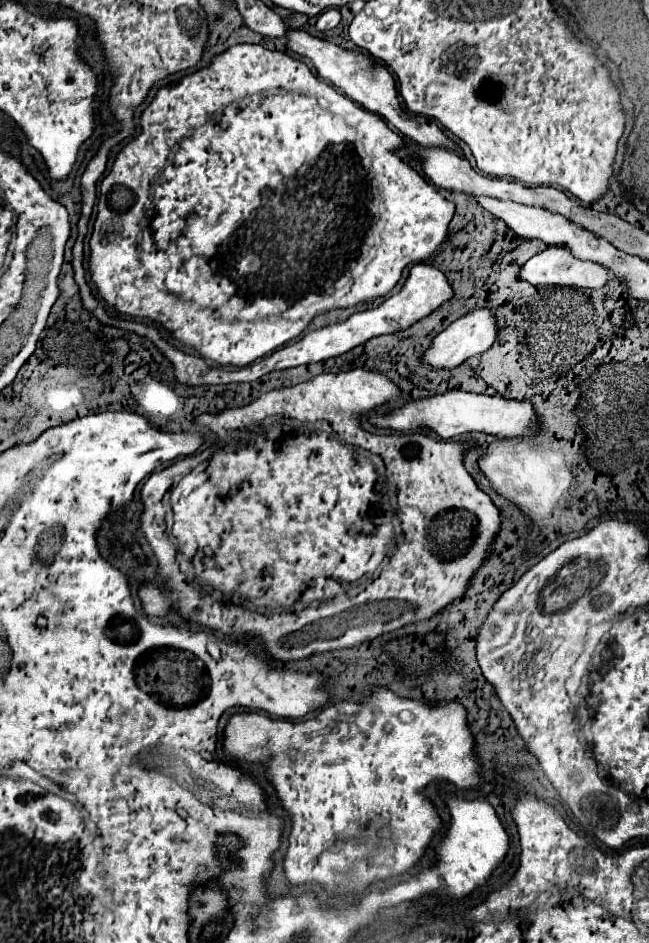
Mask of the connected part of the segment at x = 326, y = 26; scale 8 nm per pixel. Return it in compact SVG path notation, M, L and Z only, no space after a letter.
M332 8L332 10L326 10L326 12L320 14L320 18L316 22L316 28L322 30L322 32L324 30L332 30L338 22L340 22L340 12L336 8Z

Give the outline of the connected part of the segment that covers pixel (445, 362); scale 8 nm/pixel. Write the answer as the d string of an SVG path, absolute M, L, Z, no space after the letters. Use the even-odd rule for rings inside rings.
M478 308L474 312L468 312L466 316L454 320L444 332L440 332L432 346L424 352L422 360L426 360L430 366L434 368L456 368L458 364L462 364L464 360L472 358L472 356L478 356L478 354L484 354L488 348L492 348L496 336L498 336L498 326L496 326L498 318L494 314L492 308Z

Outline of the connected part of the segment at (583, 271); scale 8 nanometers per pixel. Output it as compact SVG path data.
M548 246L544 252L532 256L518 274L532 286L574 286L574 288L600 288L612 274L594 262L576 260L568 248Z

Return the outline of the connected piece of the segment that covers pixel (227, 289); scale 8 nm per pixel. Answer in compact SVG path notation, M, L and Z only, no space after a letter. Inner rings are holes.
M234 44L228 50L216 54L206 68L200 68L192 74L182 76L176 84L158 88L154 100L140 114L138 132L116 154L112 170L102 178L100 198L98 198L98 216L94 222L92 236L90 236L90 260L88 260L90 278L92 278L94 286L98 288L98 296L108 306L114 306L114 310L118 314L126 314L132 318L144 318L144 320L164 326L168 332L172 332L174 340L190 346L196 354L200 354L206 360L212 360L220 366L236 366L236 368L248 366L254 360L258 360L260 356L266 356L266 354L274 352L276 348L280 348L282 344L286 344L288 340L300 336L308 328L308 324L312 322L314 316L336 310L336 308L352 308L356 304L386 296L396 286L396 282L402 278L402 272L406 266L430 260L434 256L434 252L440 248L440 244L448 242L448 226L454 216L456 204L446 200L404 158L400 158L398 150L402 146L404 146L404 140L398 134L394 134L380 120L380 116L360 108L348 96L332 90L328 84L318 80L302 60L296 60L284 52L278 52L278 50L274 50L274 52L266 50L260 44ZM344 116L356 116L356 120L346 122ZM288 204L300 204L300 210L288 208ZM148 218L150 218L150 222L146 224L146 228L140 228L140 224ZM244 220L264 220L264 224L268 224L268 220L272 220L272 224L276 224L276 226L252 226L252 228L246 226L244 228ZM152 282L156 282L158 286L162 284L170 292L160 292L160 288L156 288L156 284L152 284Z

